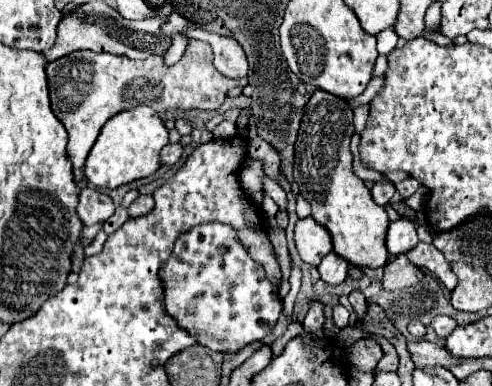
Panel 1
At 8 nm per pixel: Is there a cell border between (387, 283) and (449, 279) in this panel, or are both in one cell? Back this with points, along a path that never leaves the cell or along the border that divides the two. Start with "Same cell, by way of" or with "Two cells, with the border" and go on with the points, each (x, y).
Two cells, with the border (407, 254), (407, 258), (410, 260), (410, 263), (413, 263), (414, 265), (416, 265), (416, 267), (419, 267), (424, 273)

